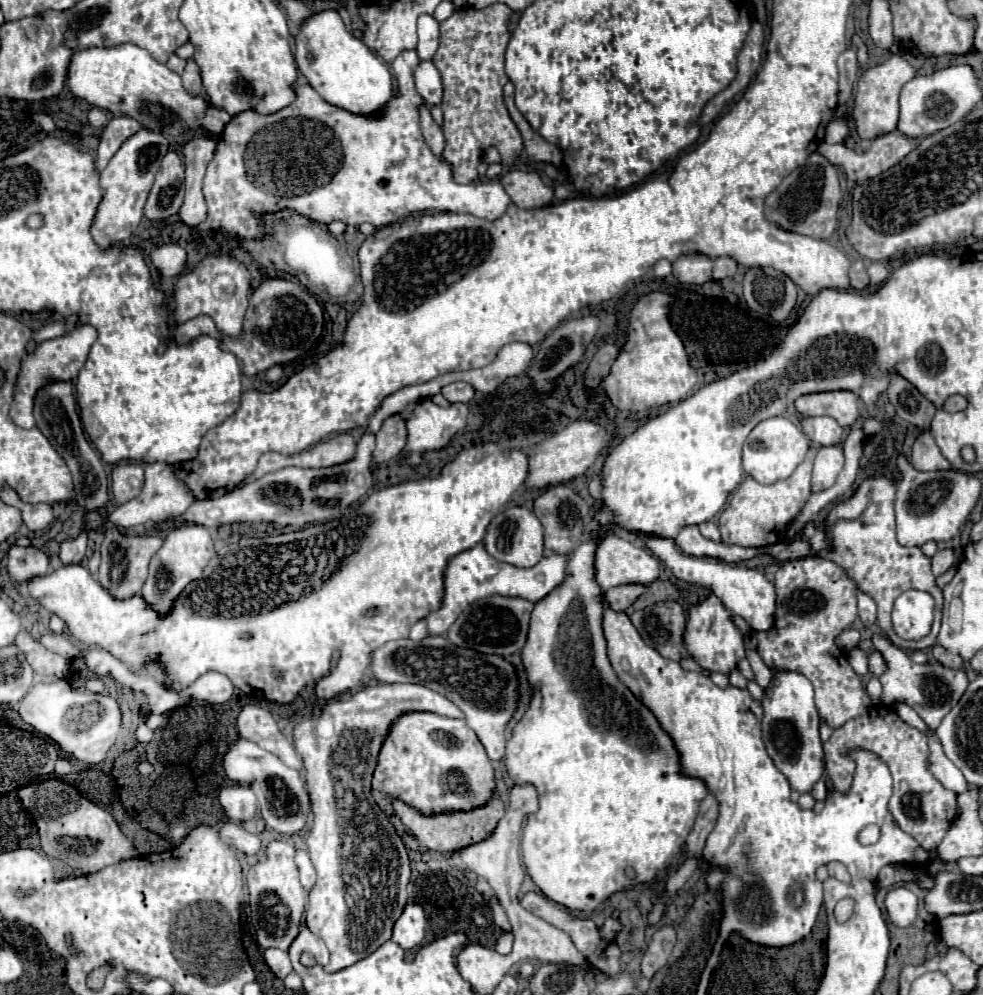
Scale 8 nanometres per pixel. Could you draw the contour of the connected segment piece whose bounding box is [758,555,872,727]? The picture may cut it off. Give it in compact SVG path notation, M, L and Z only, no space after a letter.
M808 555L780 565L776 573L776 595L776 625L770 631L758 633L758 653L764 663L770 669L798 671L808 677L816 691L820 719L830 727L840 727L848 719L866 715L872 701L860 677L850 669L846 653L834 643L858 615L854 583L836 563Z

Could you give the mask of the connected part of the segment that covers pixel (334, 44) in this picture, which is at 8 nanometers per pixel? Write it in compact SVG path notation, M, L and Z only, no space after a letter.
M324 9L304 19L296 33L296 63L306 81L332 105L352 113L376 113L392 97L392 75L386 63L354 37L338 11Z

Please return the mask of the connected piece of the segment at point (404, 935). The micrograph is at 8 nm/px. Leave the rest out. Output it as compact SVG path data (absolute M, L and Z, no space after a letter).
M406 905L404 913L394 925L394 935L392 941L398 943L402 949L414 949L416 945L422 943L424 939L424 929L426 929L426 915L420 905Z

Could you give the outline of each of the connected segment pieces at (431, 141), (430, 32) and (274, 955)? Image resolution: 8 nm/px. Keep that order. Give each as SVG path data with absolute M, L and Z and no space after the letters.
M426 105L420 107L420 123L422 123L422 133L426 139L426 145L430 147L430 151L440 157L442 149L444 149L444 135L442 135L442 127L432 119L430 109Z
M422 15L418 17L418 47L416 53L422 61L428 61L434 57L436 49L438 49L438 21L432 15Z
M268 949L268 951L264 951L264 961L278 979L284 979L288 973L292 973L292 963L290 963L290 957L286 951Z

